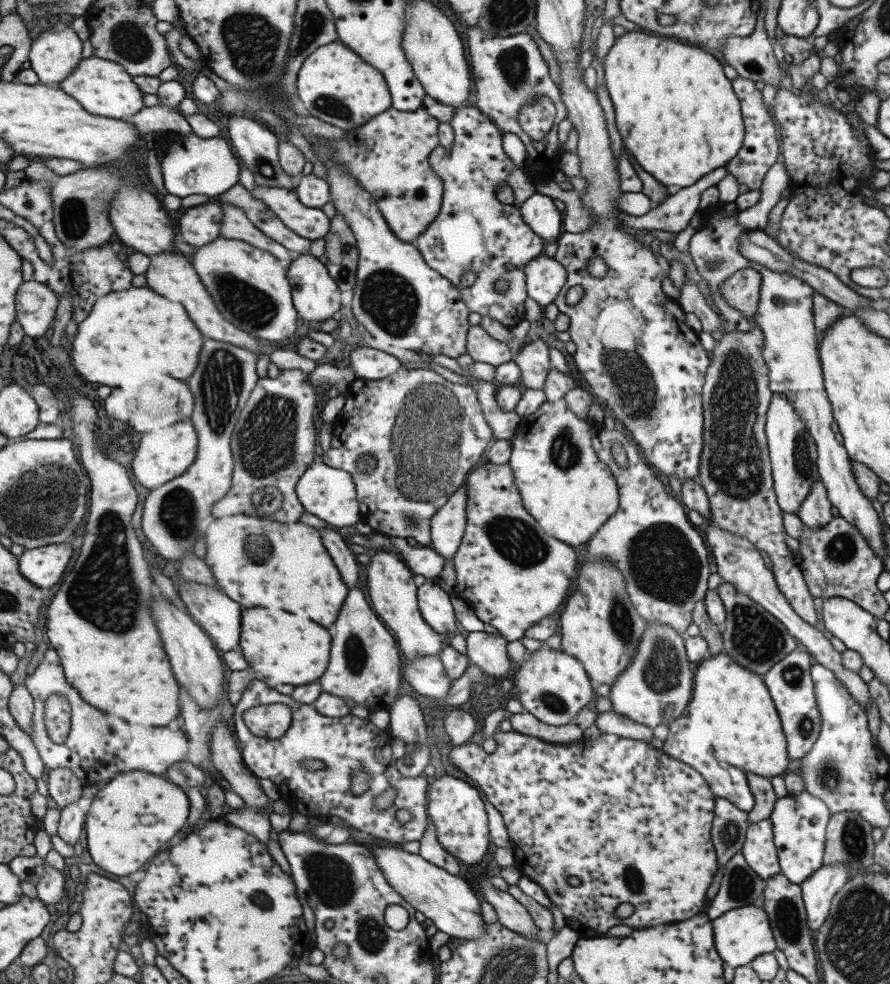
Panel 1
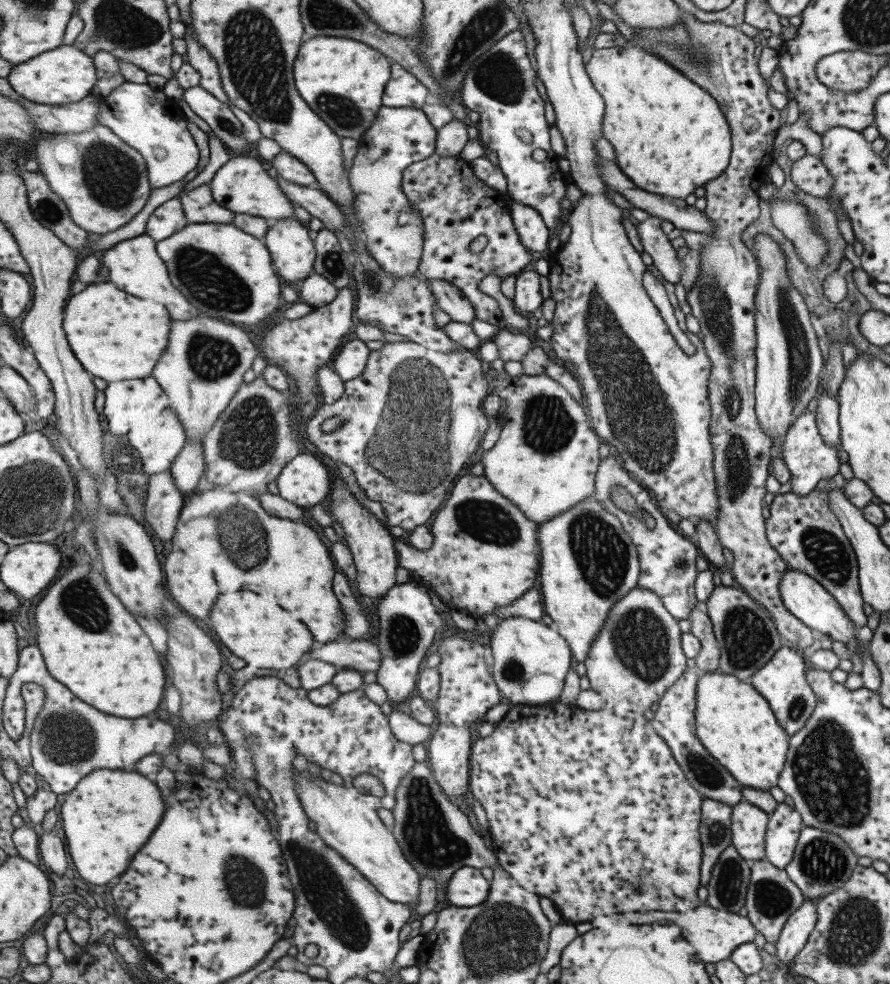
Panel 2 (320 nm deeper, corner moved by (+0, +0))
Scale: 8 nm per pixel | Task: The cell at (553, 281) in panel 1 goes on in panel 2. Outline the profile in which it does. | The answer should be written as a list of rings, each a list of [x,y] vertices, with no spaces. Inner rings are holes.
[[[521,271],[515,277],[514,293],[510,299],[513,308],[521,312],[532,312],[543,302],[539,291],[539,275],[535,271]]]

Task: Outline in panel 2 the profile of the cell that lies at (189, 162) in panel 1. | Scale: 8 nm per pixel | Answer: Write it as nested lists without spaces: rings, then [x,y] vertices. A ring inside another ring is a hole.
[[[120,81],[119,86],[101,100],[98,114],[100,124],[112,128],[113,132],[146,158],[153,189],[179,183],[191,170],[197,168],[201,150],[187,128],[187,119],[179,107],[181,102],[167,98],[161,89],[151,88],[147,83],[128,81]]]

